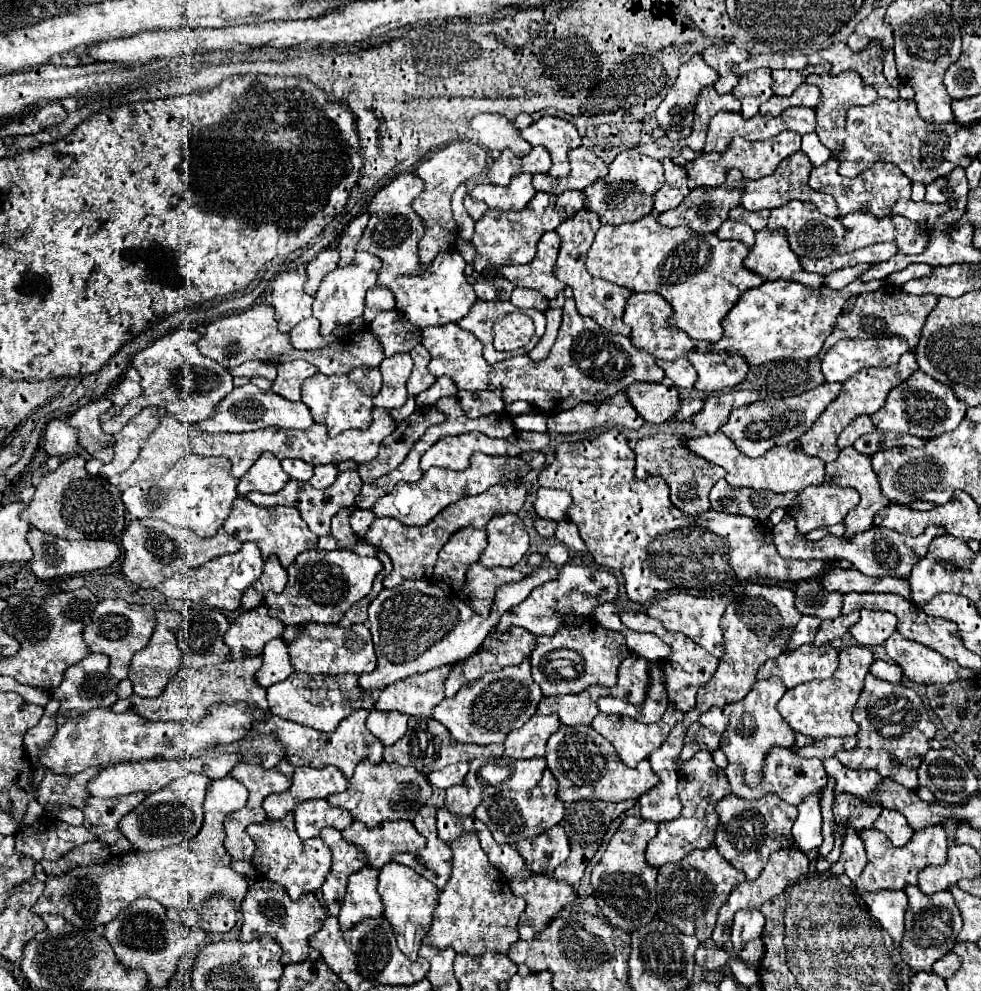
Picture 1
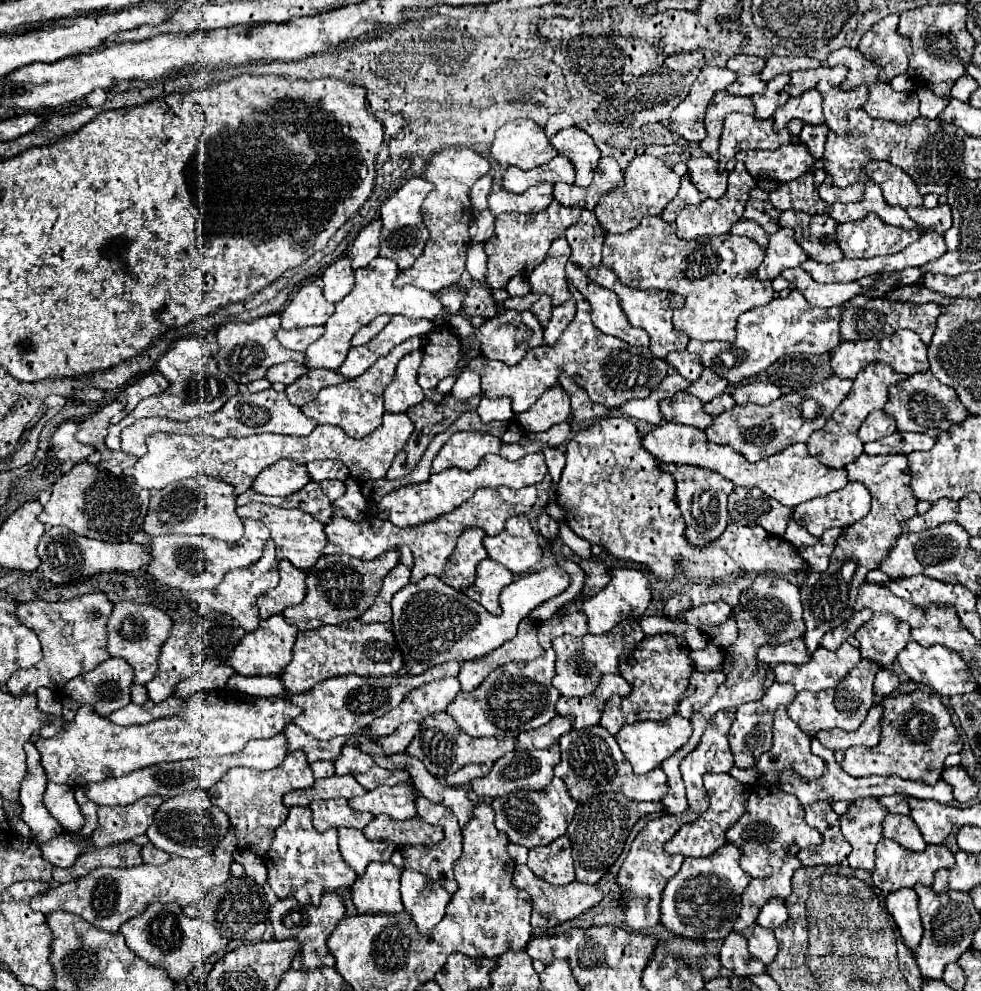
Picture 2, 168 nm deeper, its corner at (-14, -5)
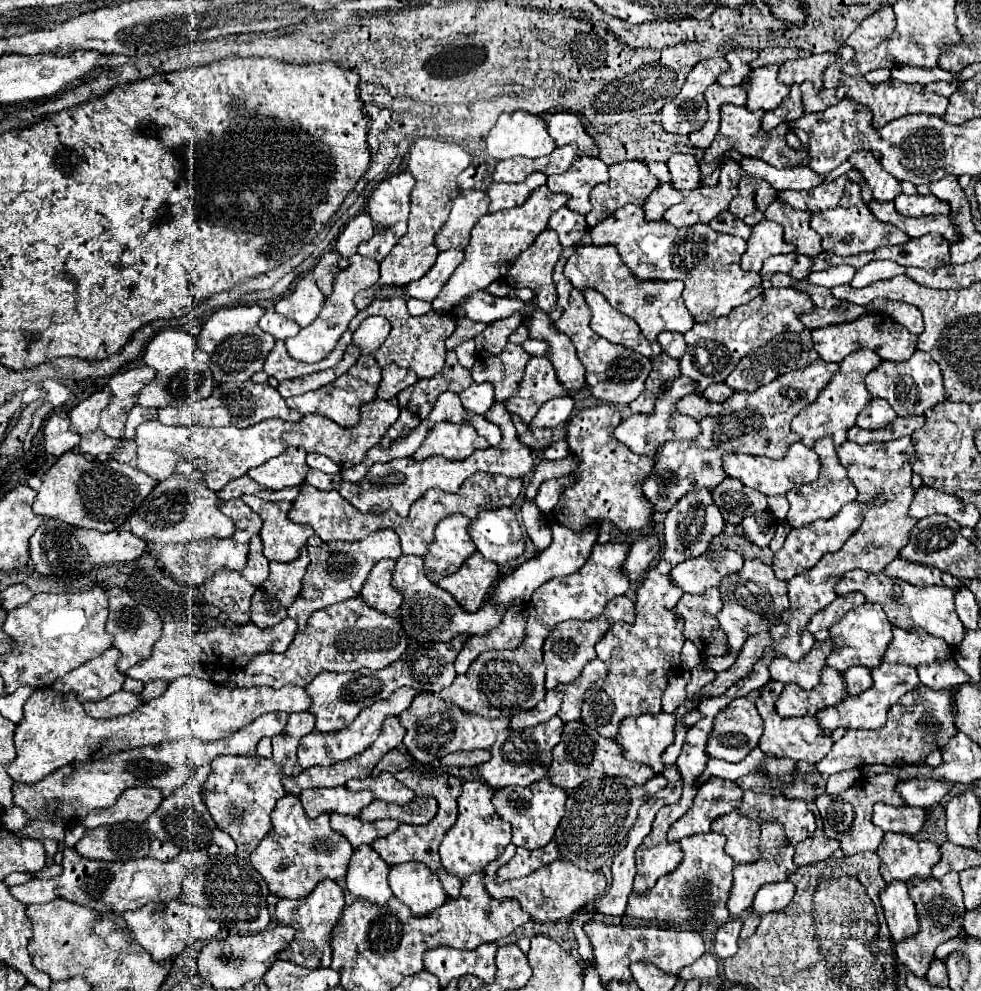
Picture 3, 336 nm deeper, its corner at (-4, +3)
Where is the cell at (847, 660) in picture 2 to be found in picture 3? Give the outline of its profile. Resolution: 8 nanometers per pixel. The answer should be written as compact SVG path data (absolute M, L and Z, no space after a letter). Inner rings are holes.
M814 642L812 650L798 662L790 662L786 656L776 656L770 664L770 674L774 680L784 684L794 682L804 690L812 690L820 682L820 670L826 664L826 656L832 652L832 642Z

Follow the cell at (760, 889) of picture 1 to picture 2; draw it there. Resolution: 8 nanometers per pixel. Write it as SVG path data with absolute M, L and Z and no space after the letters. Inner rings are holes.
M788 856L778 872L774 872L766 878L754 878L742 892L742 910L734 924L734 932L740 934L748 926L752 926L756 922L760 908L768 900L772 900L772 898L786 900L792 892L792 876L800 866L802 866L802 862L798 860L798 856Z

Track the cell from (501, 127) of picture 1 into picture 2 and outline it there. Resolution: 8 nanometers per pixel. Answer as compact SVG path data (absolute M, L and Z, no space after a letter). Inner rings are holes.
M512 120L500 126L490 152L504 168L518 166L522 170L532 170L558 156L544 130L532 120Z

